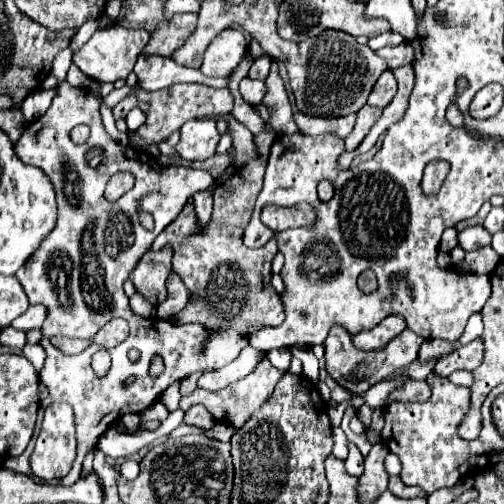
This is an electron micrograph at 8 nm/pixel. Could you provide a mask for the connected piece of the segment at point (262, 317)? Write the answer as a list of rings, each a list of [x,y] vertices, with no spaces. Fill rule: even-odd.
[[[261,104],[259,114],[265,120],[263,132],[253,136],[257,156],[245,166],[237,168],[225,182],[219,182],[213,192],[213,218],[211,226],[195,228],[195,212],[185,204],[181,214],[159,234],[151,250],[163,248],[165,242],[173,244],[173,270],[183,278],[191,292],[187,306],[173,316],[177,324],[201,322],[207,328],[235,328],[249,336],[263,326],[279,326],[285,320],[283,302],[271,286],[271,262],[278,253],[277,241],[272,237],[261,250],[251,250],[243,244],[243,228],[251,218],[255,200],[263,186],[263,174],[275,130],[271,128],[269,110]]]

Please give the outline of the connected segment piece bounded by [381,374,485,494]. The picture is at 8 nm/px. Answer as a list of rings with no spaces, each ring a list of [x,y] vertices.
[[[429,374],[429,384],[433,396],[429,402],[401,404],[395,402],[385,408],[385,423],[381,437],[387,442],[387,448],[399,456],[401,474],[399,478],[407,486],[421,486],[425,494],[431,494],[439,488],[451,488],[463,476],[469,476],[477,470],[473,458],[481,456],[475,452],[475,446],[485,444],[483,440],[461,440],[455,430],[469,410],[469,388],[459,388],[447,378]]]

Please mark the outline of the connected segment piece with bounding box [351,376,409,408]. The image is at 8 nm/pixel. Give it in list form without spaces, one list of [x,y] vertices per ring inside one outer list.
[[[399,376],[398,378],[391,380],[382,380],[381,382],[373,385],[369,390],[367,390],[367,392],[363,392],[363,394],[359,395],[351,394],[351,397],[360,397],[371,407],[380,408],[387,401],[390,394],[389,392],[398,388],[407,380],[409,380],[407,376]]]

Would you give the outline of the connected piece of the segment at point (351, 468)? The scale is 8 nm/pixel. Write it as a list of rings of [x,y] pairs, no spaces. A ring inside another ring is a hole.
[[[349,442],[349,458],[345,460],[345,468],[351,476],[359,478],[363,474],[363,454],[359,452],[359,448],[353,442]]]

